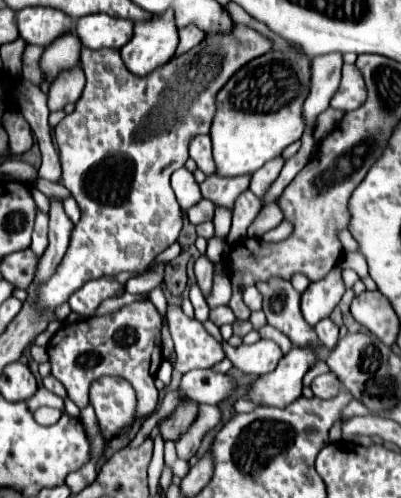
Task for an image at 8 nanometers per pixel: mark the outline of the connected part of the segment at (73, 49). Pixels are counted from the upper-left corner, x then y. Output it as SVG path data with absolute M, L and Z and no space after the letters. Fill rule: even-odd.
M74 33L62 35L60 39L56 39L52 45L48 45L44 49L44 55L42 55L42 61L40 61L42 71L46 73L46 81L40 87L44 93L48 93L48 87L50 87L52 79L62 69L74 67L80 61L80 49L82 49L82 43L76 39Z

